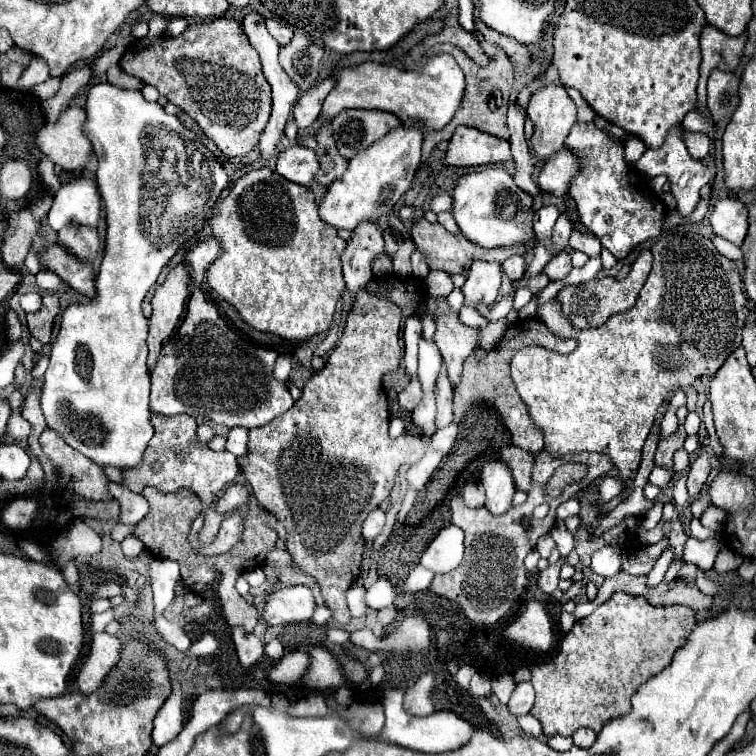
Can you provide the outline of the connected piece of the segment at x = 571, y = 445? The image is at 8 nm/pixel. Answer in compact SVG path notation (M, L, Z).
M665 234L653 246L653 268L631 310L613 314L597 328L577 330L569 324L557 300L541 304L537 308L539 320L553 328L557 336L575 338L577 348L571 354L523 348L511 360L511 376L535 426L545 436L545 448L553 456L599 452L609 456L619 478L627 480L635 476L641 464L643 444L667 394L671 396L677 388L687 388L699 376L713 376L723 366L725 358L741 346L741 328L749 310L741 274L733 260L721 256L715 246L699 234Z

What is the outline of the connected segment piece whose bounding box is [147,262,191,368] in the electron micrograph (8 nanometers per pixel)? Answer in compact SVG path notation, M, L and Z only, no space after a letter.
M181 262L169 272L165 282L155 290L155 296L151 300L153 316L149 320L149 338L147 338L149 368L155 366L163 340L171 336L181 322L181 316L189 300L189 286L191 286L191 274L187 264Z

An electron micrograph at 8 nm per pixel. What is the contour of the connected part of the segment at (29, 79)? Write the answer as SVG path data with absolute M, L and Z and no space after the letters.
M33 56L33 58L31 58L31 64L27 66L27 70L23 72L21 80L17 82L17 88L27 90L27 88L33 88L35 84L47 82L49 78L51 78L51 74L49 74L49 66L45 64L45 60Z

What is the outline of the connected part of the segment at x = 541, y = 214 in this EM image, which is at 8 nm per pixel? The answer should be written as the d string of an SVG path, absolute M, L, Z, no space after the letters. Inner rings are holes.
M543 206L533 216L533 230L537 238L549 238L551 230L559 218L559 210L555 206Z

